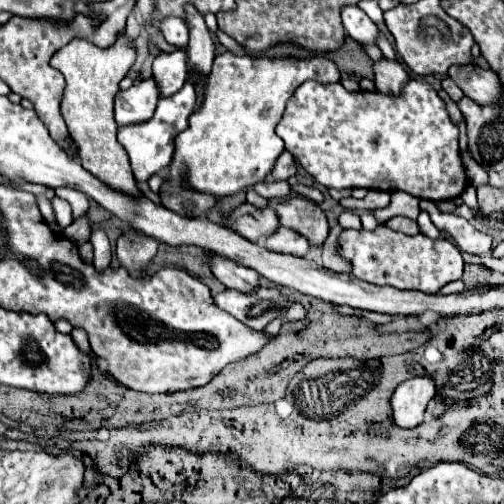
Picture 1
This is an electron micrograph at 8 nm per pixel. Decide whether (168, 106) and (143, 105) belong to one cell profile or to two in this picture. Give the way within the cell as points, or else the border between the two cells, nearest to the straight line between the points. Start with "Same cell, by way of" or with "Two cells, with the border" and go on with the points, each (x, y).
Two cells, with the border (118, 128), (135, 126), (149, 121), (154, 115), (160, 98)

